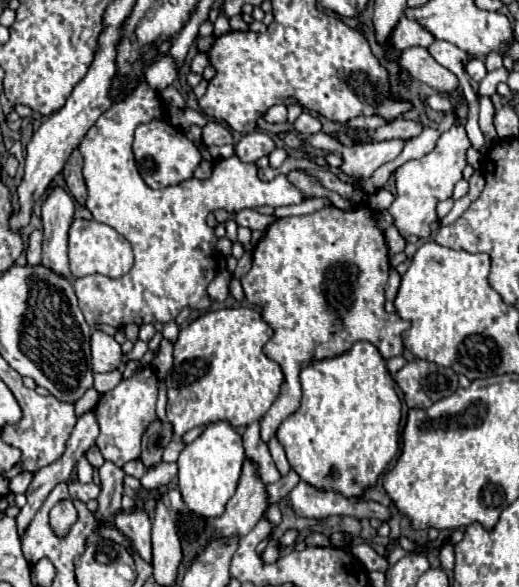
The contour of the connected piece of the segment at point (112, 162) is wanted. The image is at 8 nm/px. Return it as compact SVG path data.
M142 78L136 82L132 90L128 90L122 100L114 102L110 110L106 110L94 124L94 128L88 130L80 144L80 152L84 156L84 180L88 186L88 200L86 206L92 212L96 222L112 226L118 234L122 234L134 248L134 266L132 270L122 278L106 278L106 276L84 276L74 280L74 290L80 300L82 314L90 326L96 322L110 324L114 328L122 328L128 322L148 324L154 320L158 322L170 322L178 316L178 312L184 306L206 310L210 306L210 296L206 292L206 286L216 276L216 238L212 234L212 228L206 224L206 214L214 208L224 208L230 214L242 210L242 208L258 208L258 206L272 206L278 208L288 204L300 204L302 196L298 196L298 190L286 180L286 176L276 176L272 182L262 182L256 176L256 164L246 164L238 156L224 158L214 164L214 172L208 180L188 178L176 186L166 186L160 190L152 190L144 184L136 162L132 154L132 136L134 128L144 122L162 120L166 118L166 108L162 116L162 102L156 90L148 86L148 82Z

